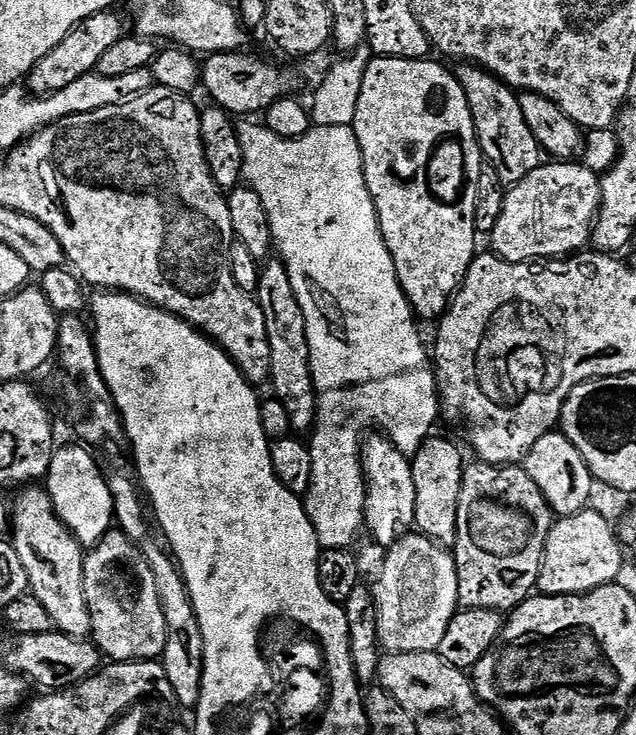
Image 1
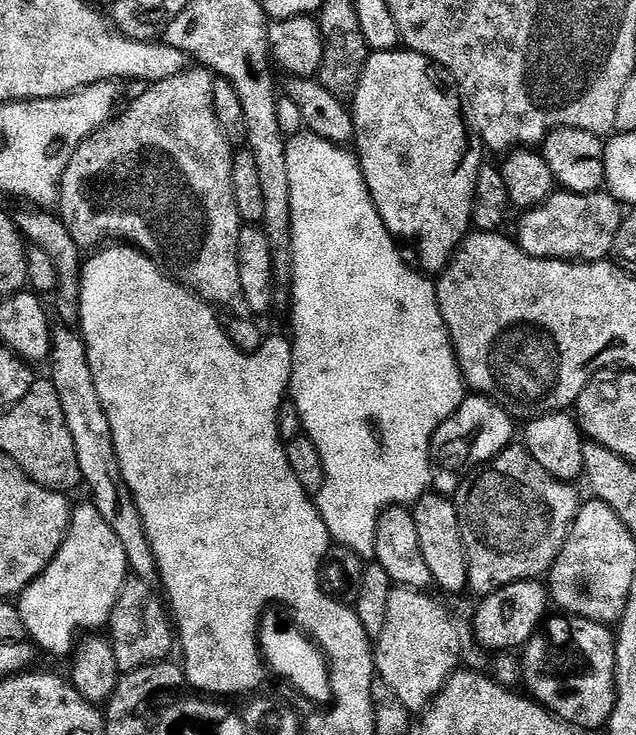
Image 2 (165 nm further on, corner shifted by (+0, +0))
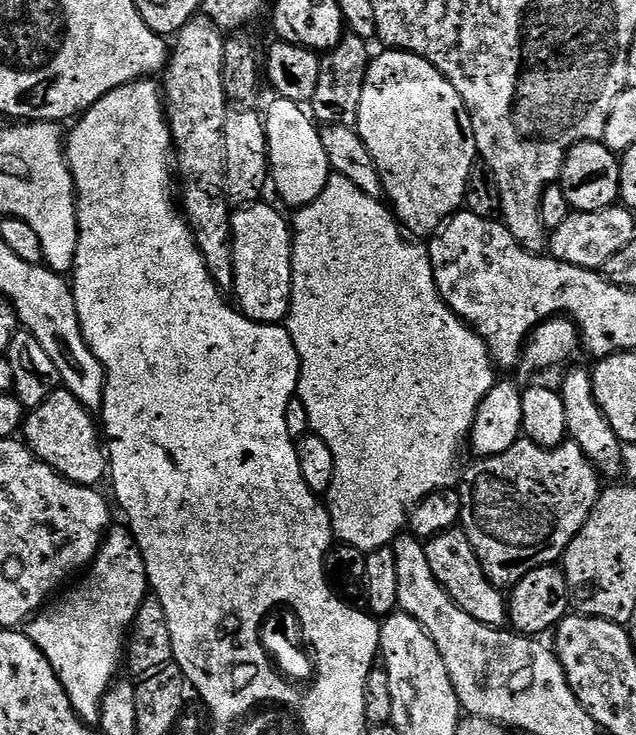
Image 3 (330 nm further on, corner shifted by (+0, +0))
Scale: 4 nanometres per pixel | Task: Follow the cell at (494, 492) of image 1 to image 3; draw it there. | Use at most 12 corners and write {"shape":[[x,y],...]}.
{"shape":[[574,442],[470,465],[459,523],[511,589],[555,565],[600,501]]}

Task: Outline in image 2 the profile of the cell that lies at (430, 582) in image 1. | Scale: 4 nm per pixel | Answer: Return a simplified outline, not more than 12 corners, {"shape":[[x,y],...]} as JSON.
{"shape":[[393,587],[379,679],[420,714],[460,660],[460,632],[427,591]]}

